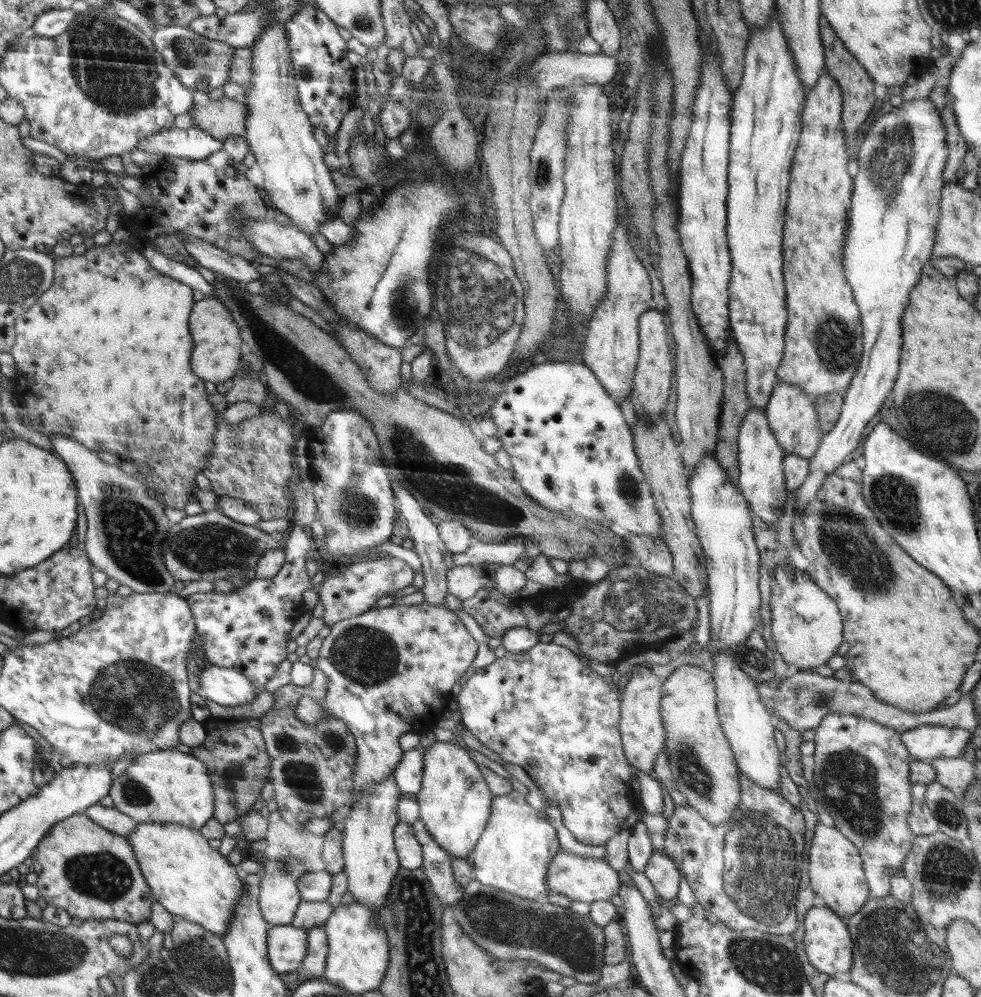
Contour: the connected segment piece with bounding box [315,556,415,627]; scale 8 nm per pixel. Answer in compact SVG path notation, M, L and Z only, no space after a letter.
M374 557L352 563L345 571L336 572L315 588L319 600L324 605L323 623L332 626L342 620L366 612L380 598L394 594L406 586L412 585L415 570L396 557Z

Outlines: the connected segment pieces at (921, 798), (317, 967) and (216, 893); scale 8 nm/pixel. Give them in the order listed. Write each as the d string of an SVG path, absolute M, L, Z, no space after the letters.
M921 783L911 787L911 809L907 815L907 826L913 836L926 836L938 831L937 820L925 803L927 786Z
M314 925L306 930L307 953L301 962L300 972L311 978L323 978L328 952L324 925Z
M140 822L126 839L135 848L136 860L155 901L174 917L200 923L222 939L246 884L240 869L228 864L220 852L212 850L199 831L181 824Z

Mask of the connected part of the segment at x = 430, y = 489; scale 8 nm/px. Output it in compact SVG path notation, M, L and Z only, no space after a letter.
M216 273L218 281L211 284L214 299L224 303L228 311L239 323L243 339L248 351L262 360L261 377L265 380L268 390L286 402L295 412L302 415L306 428L315 429L327 420L327 416L337 410L355 410L368 418L371 426L376 426L376 434L380 434L380 448L384 450L384 462L388 462L388 474L392 480L402 482L418 482L418 484L402 484L422 508L426 508L433 516L441 521L457 521L468 527L472 538L479 542L499 543L501 540L527 538L538 546L542 555L571 561L574 559L595 556L608 561L612 566L624 565L620 558L623 549L627 550L621 533L608 528L602 523L584 520L584 518L568 519L555 512L546 510L541 504L533 501L515 479L514 471L504 469L496 462L494 455L482 449L480 438L474 435L470 428L469 419L455 417L446 411L431 407L420 401L400 387L392 394L383 395L368 384L359 364L348 354L348 350L338 339L326 333L310 319L302 317L280 304L278 300L268 300L261 293L252 296L243 284L238 284L232 278L225 278Z

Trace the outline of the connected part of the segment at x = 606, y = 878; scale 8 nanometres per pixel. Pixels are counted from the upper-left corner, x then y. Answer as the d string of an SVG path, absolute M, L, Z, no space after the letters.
M562 850L552 858L545 885L554 898L564 895L572 901L596 902L597 900L610 900L611 896L619 894L621 882L619 873L604 860L584 858L574 854L564 853Z

